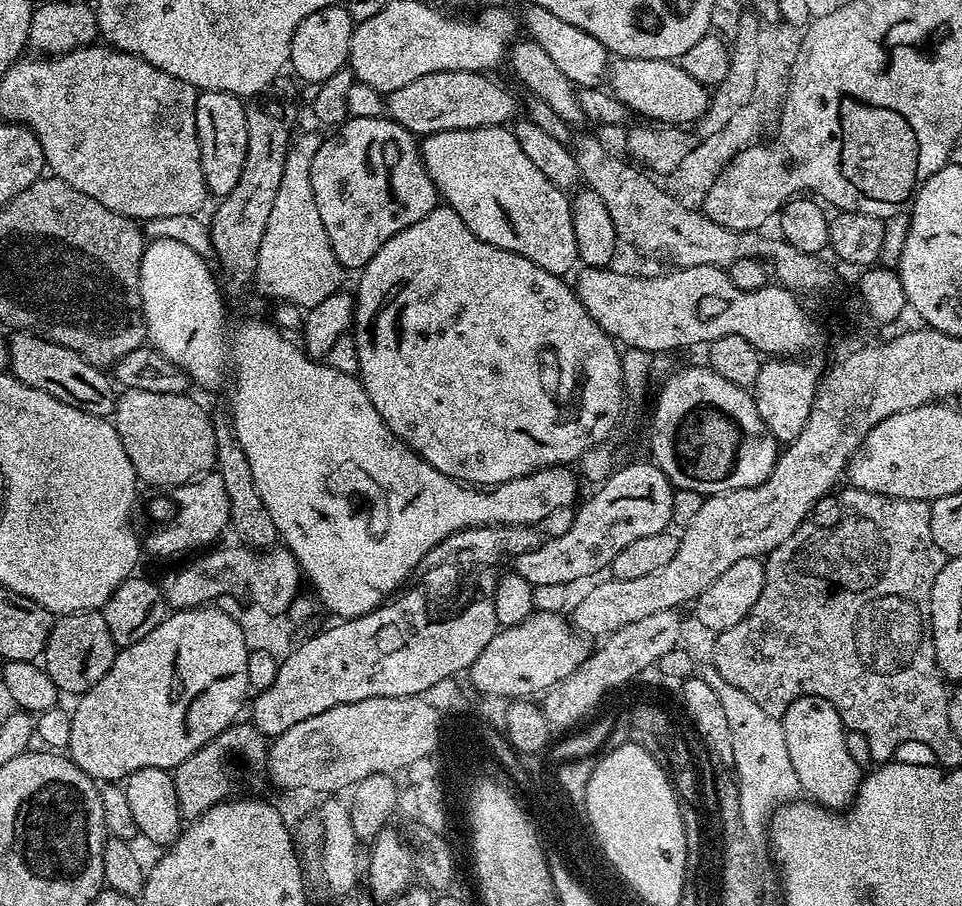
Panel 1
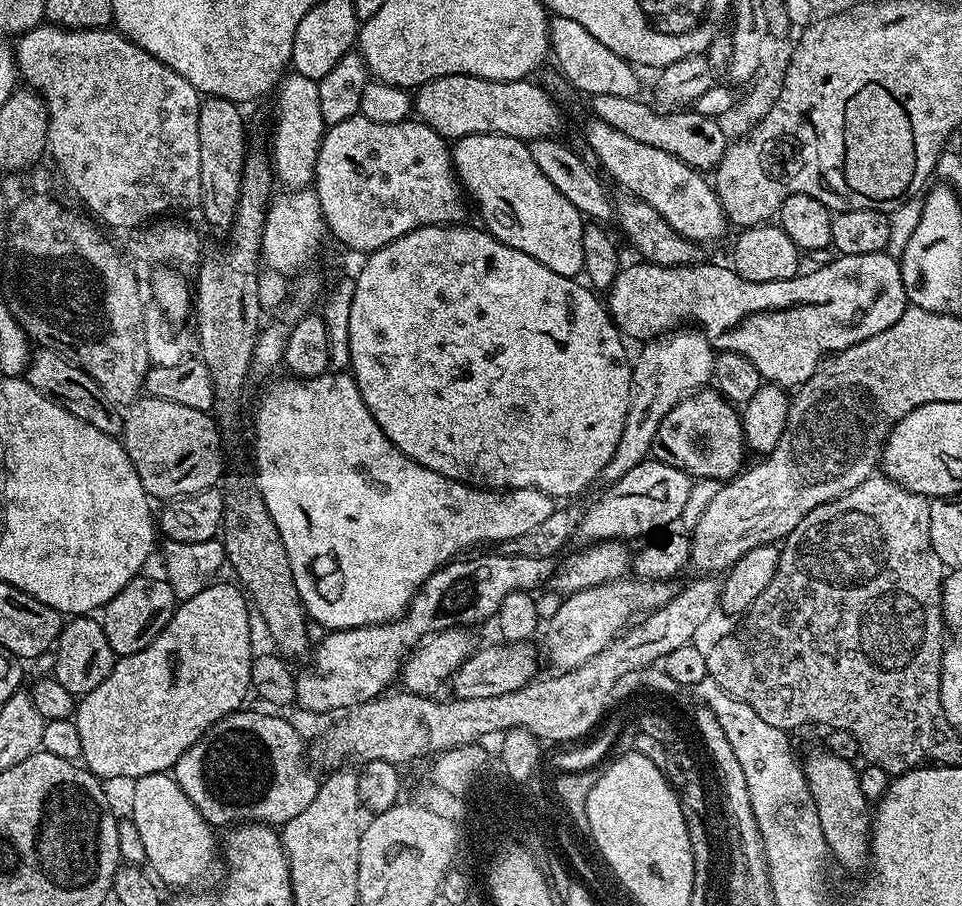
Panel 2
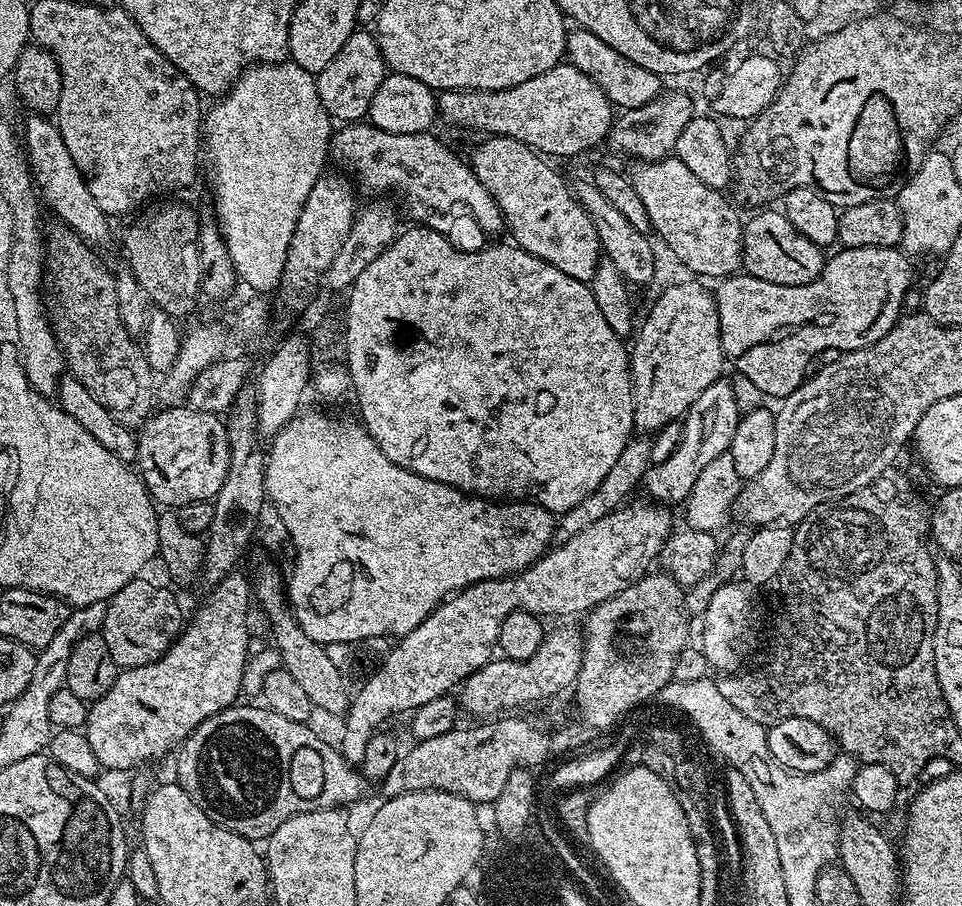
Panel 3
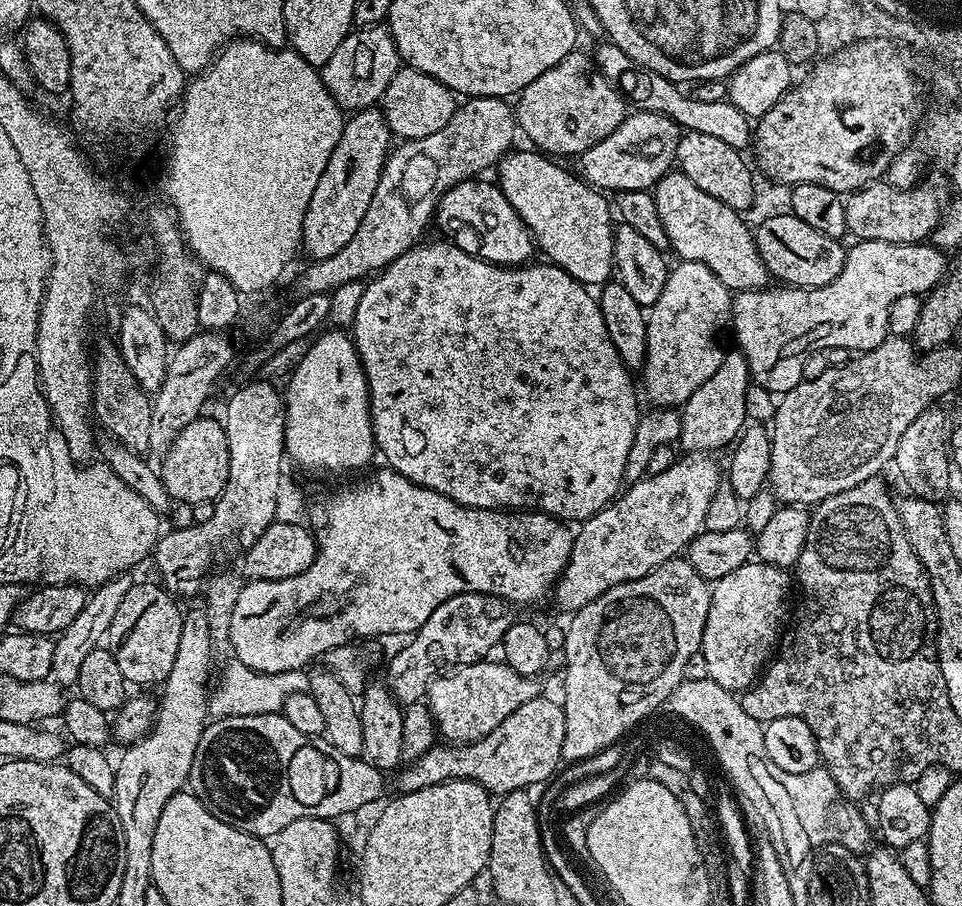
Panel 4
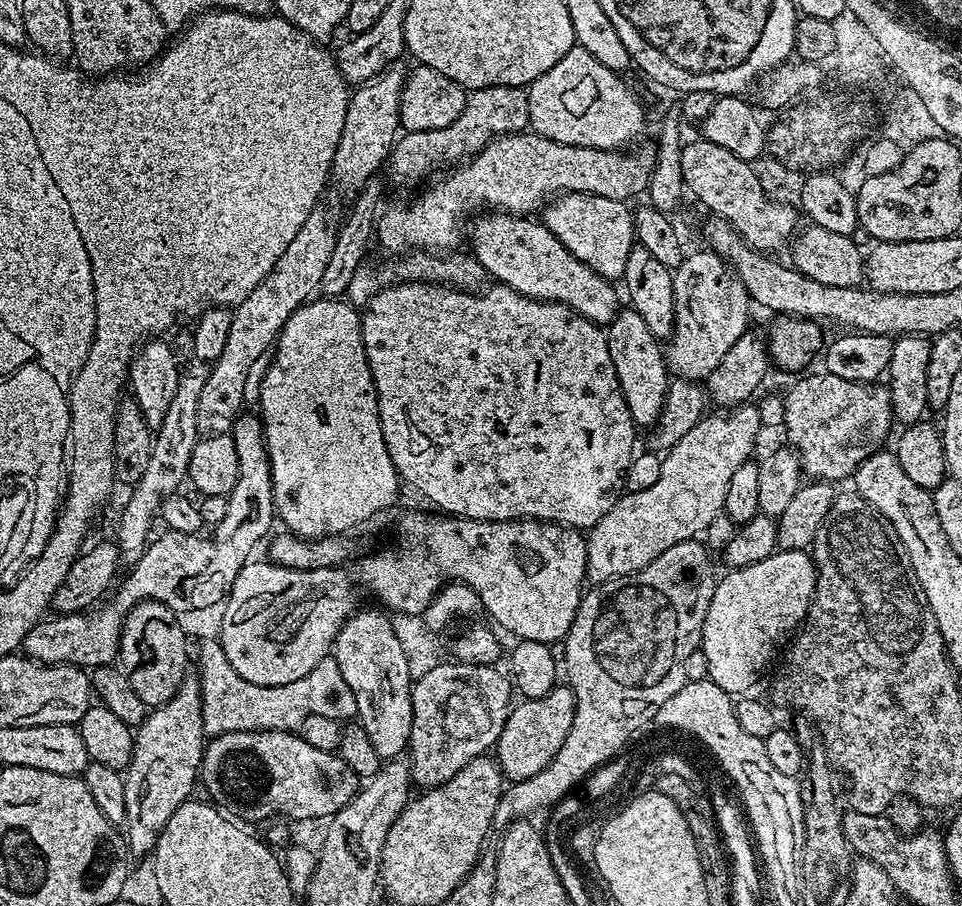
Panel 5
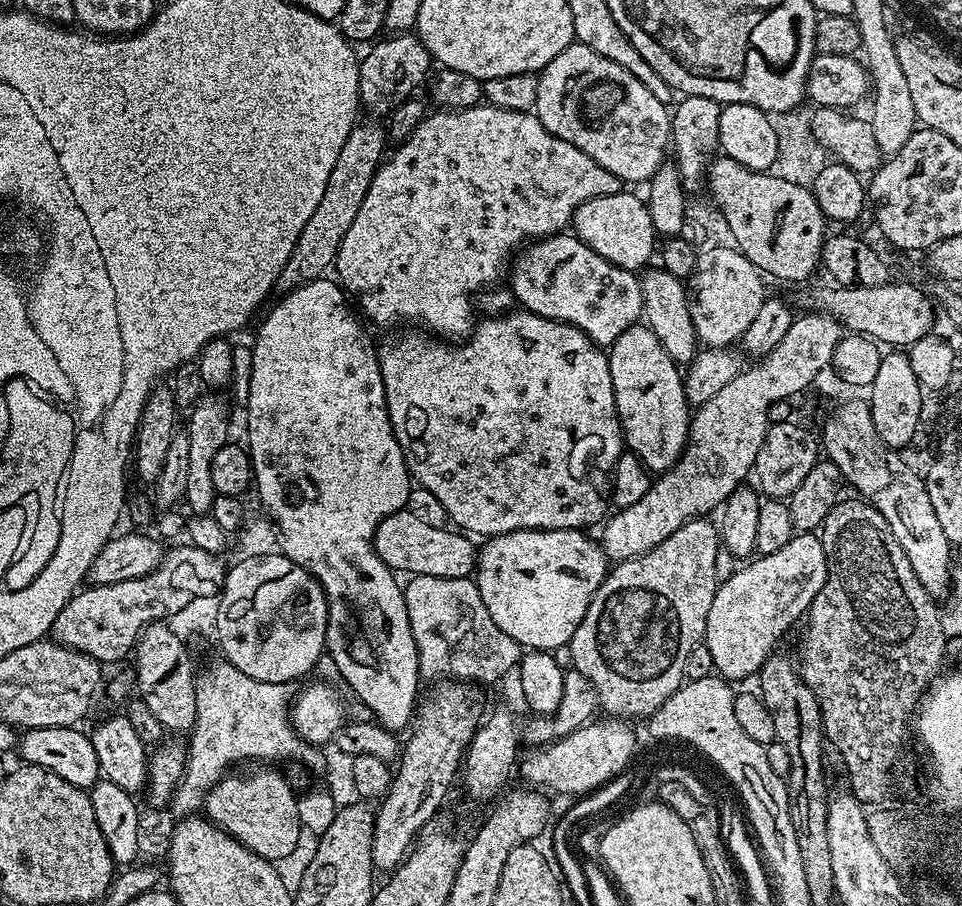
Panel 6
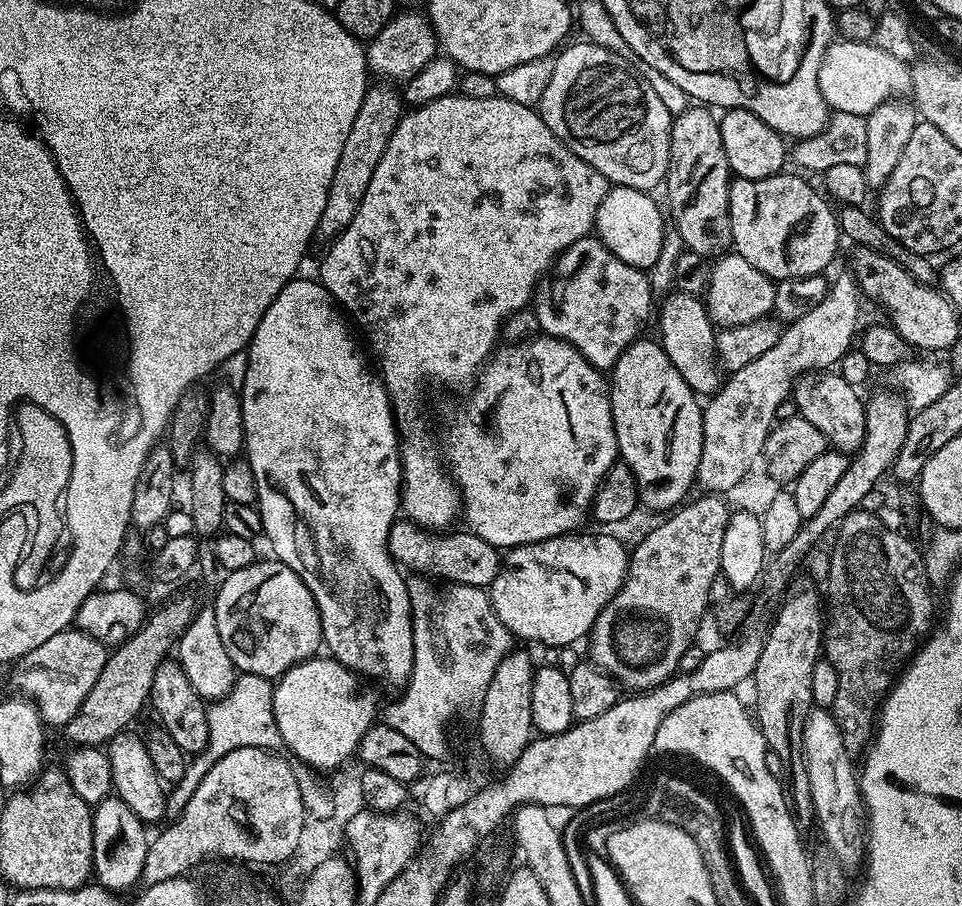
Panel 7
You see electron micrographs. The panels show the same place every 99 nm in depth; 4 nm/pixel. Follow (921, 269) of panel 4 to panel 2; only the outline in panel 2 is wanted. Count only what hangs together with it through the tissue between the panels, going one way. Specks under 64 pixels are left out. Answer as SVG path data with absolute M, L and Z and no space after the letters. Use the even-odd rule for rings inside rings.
M883 251L837 255L835 259L813 272L805 271L782 282L746 282L746 278L733 272L731 267L724 265L723 268L720 264L696 262L691 266L663 268L661 264L639 262L629 268L628 265L621 267L612 285L606 289L606 307L617 328L629 341L652 341L679 329L683 320L693 320L696 323L693 325L704 333L714 349L744 355L767 383L796 390L817 372L825 358L845 352L866 338L874 338L874 334L882 334L882 330L894 326L909 307L897 257Z

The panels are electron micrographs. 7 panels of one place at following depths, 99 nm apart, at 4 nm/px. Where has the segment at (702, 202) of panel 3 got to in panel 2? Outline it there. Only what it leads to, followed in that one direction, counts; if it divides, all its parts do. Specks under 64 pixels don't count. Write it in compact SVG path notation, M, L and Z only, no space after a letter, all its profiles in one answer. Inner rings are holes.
M595 118L585 122L582 140L590 144L598 154L601 169L608 171L627 195L654 206L654 210L658 210L658 214L662 214L662 218L666 218L671 228L685 240L708 244L720 239L728 230L715 187L709 181L707 184L704 181L707 179L697 169L674 154L666 154L666 150L658 150L658 146L646 146L646 142L638 142Z

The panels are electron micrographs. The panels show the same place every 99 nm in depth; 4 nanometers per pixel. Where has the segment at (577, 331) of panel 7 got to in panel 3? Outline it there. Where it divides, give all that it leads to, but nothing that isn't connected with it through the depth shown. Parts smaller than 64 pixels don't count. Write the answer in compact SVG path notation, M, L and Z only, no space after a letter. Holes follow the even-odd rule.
M348 122L333 131L330 156L333 161L337 160L345 168L343 171L350 174L351 179L359 187L361 184L362 187L369 188L372 192L400 191L404 195L404 208L408 211L409 218L412 219L409 221L432 228L453 242L459 241L460 208L486 235L496 236L499 232L503 233L506 228L504 216L498 210L498 202L494 202L490 190L486 190L486 186L478 182L476 171L471 166L465 161L463 164L438 137L432 135L431 131L392 134L376 128L369 122Z

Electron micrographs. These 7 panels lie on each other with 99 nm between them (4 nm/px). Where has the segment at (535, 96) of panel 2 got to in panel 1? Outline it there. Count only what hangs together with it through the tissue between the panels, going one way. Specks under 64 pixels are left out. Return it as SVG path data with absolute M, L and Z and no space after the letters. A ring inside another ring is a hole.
M482 72L426 74L414 82L409 82L407 86L401 86L398 90L387 93L387 119L398 122L398 126L410 130L417 138L433 136L446 130L470 130L471 128L494 128L507 125L509 123L507 120L511 121L517 115L515 114L516 100L498 81L491 80L492 78L491 75Z

